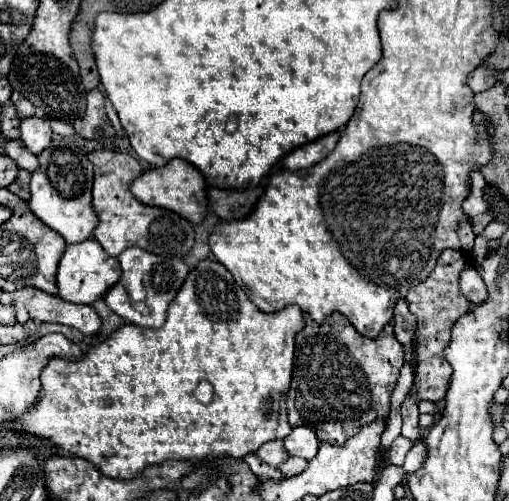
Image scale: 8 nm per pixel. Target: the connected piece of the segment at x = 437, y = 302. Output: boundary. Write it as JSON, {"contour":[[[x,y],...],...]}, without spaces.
{"contour":[[[445,249],[441,257],[437,259],[435,269],[429,273],[429,277],[417,285],[413,285],[405,297],[409,311],[417,317],[417,381],[415,381],[415,391],[419,399],[427,401],[441,401],[445,397],[445,391],[449,387],[449,377],[451,377],[451,365],[443,357],[443,349],[449,343],[451,337],[451,327],[453,323],[469,311],[469,301],[461,293],[457,279],[459,271],[463,267],[471,265],[471,257],[465,251],[453,251]]]}

